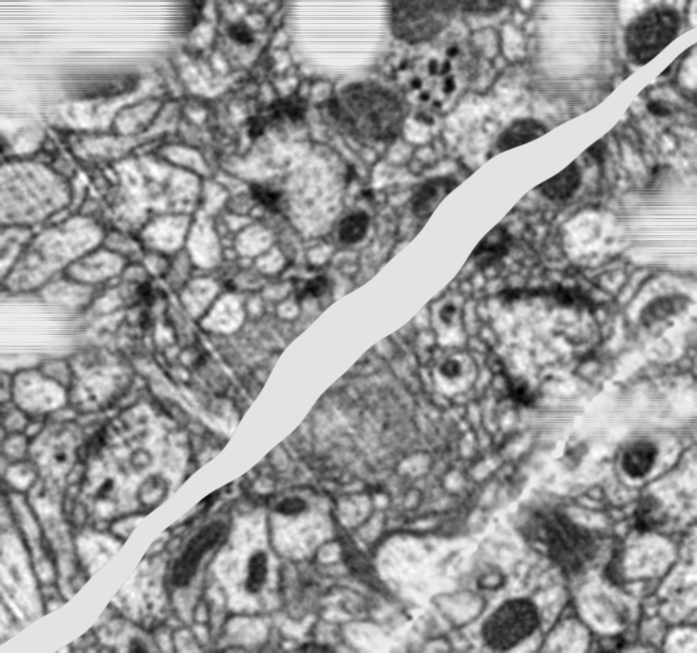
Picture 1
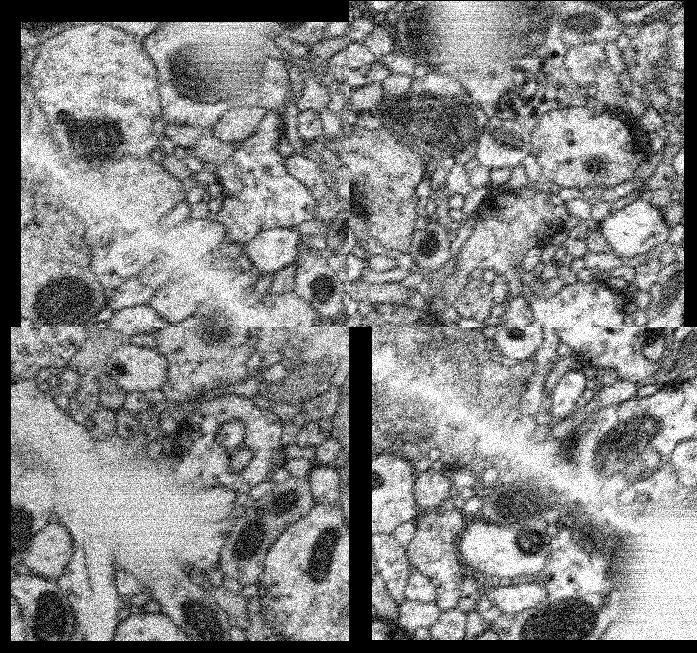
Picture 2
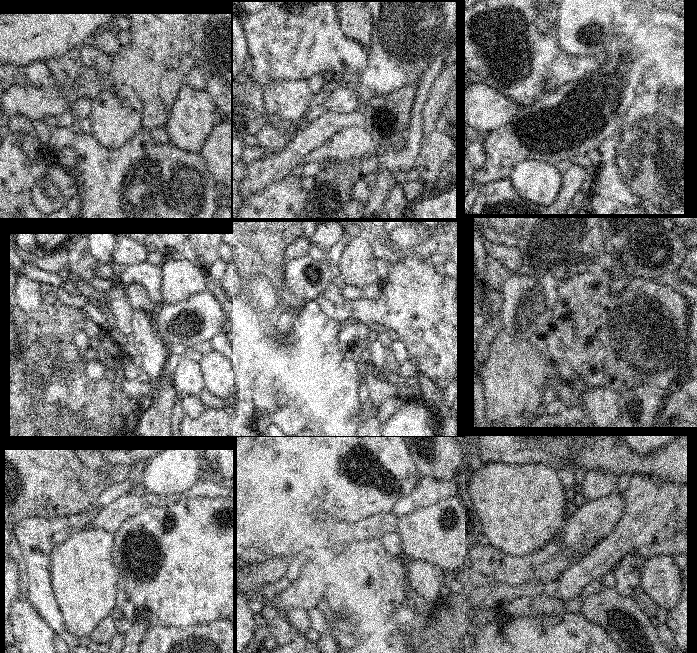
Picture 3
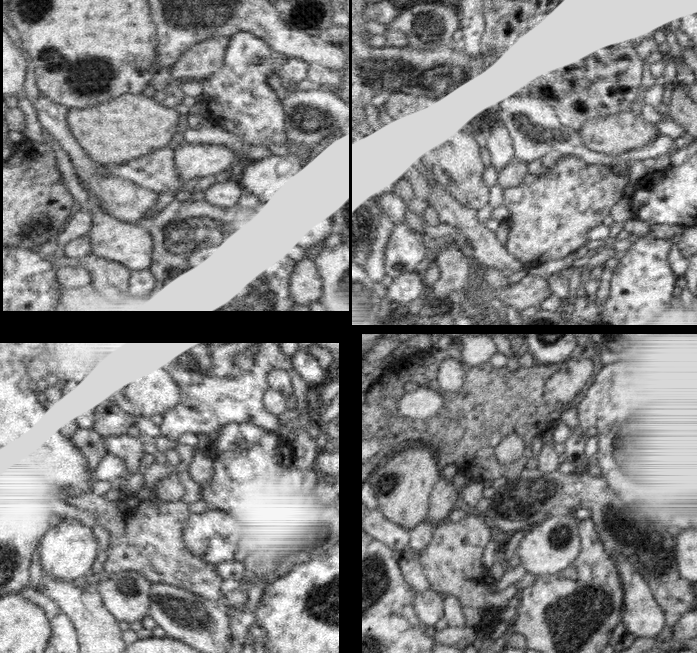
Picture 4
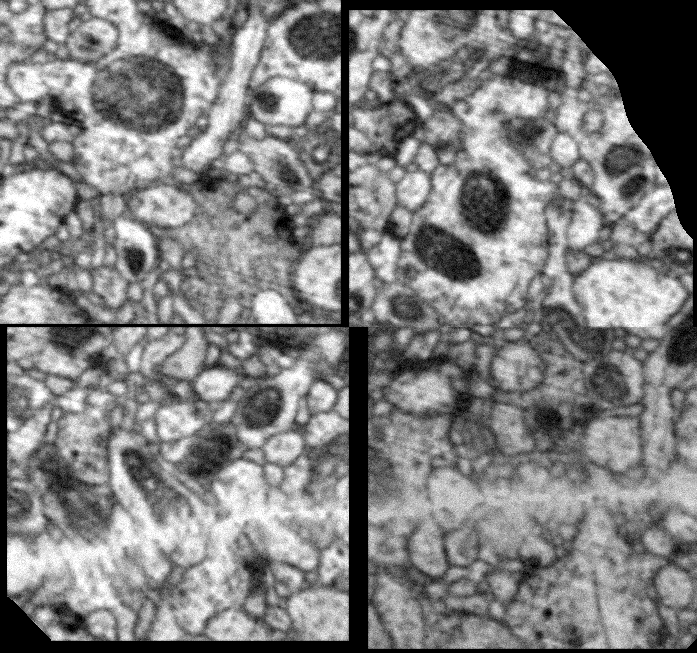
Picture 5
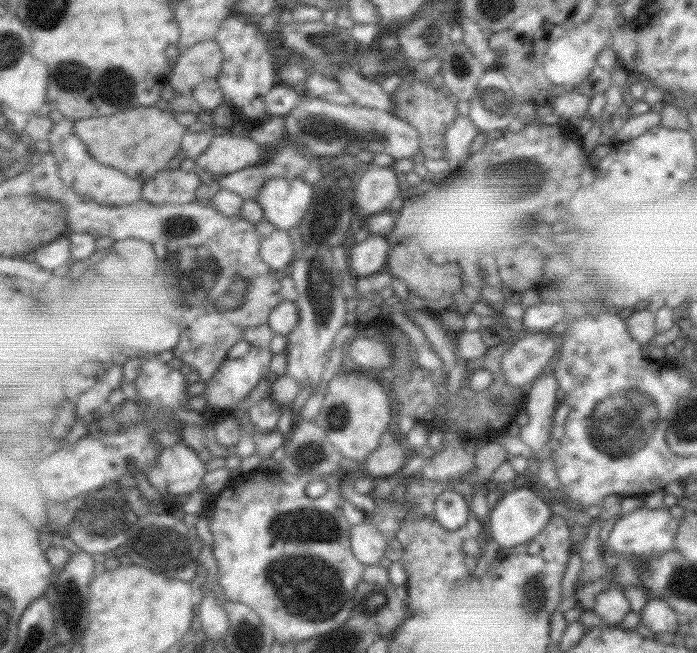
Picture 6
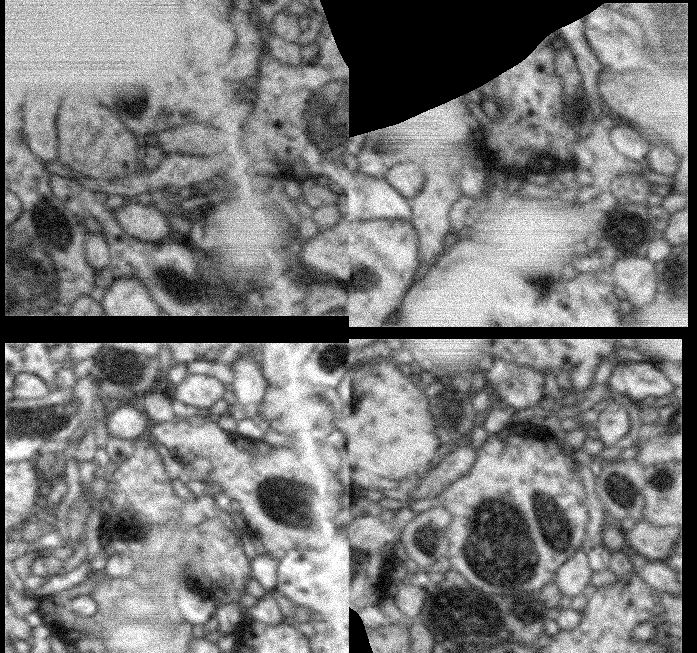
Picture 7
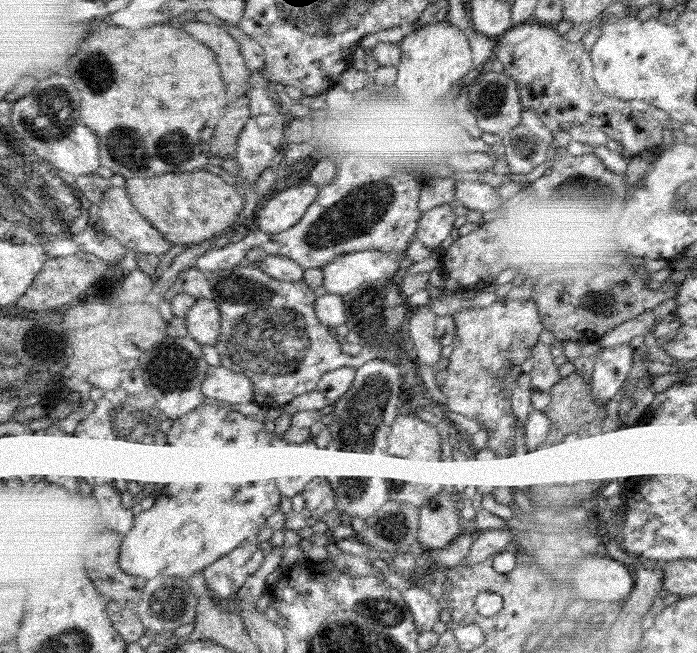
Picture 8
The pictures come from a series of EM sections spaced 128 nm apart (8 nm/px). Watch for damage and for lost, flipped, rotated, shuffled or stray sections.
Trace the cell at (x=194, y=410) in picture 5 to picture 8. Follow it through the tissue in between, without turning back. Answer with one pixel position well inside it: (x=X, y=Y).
(x=438, y=225)

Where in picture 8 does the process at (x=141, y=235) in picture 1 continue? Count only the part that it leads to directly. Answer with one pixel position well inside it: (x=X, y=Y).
(x=351, y=273)

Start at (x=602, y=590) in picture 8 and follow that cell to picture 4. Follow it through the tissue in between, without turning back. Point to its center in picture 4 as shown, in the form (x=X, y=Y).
(x=549, y=550)

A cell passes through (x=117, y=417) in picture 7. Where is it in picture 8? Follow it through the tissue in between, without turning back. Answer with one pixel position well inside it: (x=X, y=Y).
(x=423, y=326)

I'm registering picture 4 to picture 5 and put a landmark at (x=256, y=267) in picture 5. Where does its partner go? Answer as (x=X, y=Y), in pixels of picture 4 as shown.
(x=464, y=419)

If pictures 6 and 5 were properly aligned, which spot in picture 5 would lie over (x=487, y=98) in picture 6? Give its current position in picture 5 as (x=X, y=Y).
(x=24, y=409)

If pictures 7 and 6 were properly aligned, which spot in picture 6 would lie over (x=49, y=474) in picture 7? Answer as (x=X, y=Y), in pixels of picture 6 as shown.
(x=369, y=354)

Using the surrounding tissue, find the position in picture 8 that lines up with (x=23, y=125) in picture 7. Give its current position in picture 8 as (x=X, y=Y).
(x=130, y=247)

